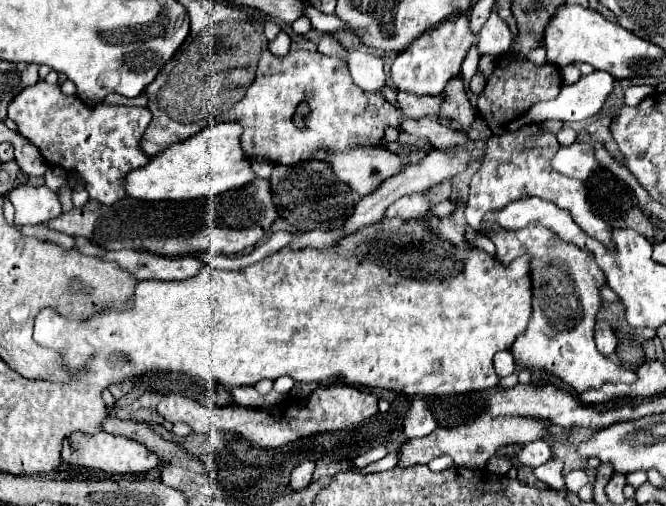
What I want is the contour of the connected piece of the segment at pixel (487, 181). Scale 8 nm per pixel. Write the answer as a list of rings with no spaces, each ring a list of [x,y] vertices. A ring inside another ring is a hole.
[[[524,126],[520,132],[504,132],[502,136],[492,136],[486,142],[484,164],[478,170],[478,174],[472,176],[472,182],[470,182],[470,196],[468,196],[468,202],[466,202],[466,220],[468,220],[468,224],[472,228],[478,228],[484,214],[500,210],[506,204],[510,204],[514,200],[520,200],[520,198],[538,196],[542,200],[554,202],[560,208],[568,208],[568,212],[572,214],[572,220],[586,234],[592,234],[598,240],[608,240],[610,238],[608,236],[610,226],[602,218],[598,218],[598,216],[594,216],[590,212],[584,182],[574,180],[574,178],[566,178],[566,176],[556,174],[556,172],[552,172],[548,168],[548,160],[552,158],[556,148],[558,148],[556,136],[554,134],[538,136],[536,126]],[[530,140],[534,140],[534,142],[530,146],[526,146]]]

